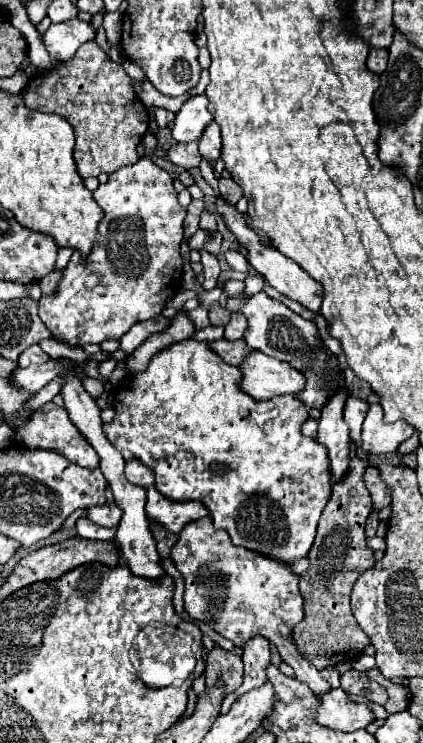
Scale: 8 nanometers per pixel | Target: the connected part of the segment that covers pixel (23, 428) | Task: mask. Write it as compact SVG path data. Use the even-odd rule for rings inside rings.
M46 403L42 405L38 411L32 413L32 417L28 419L26 425L20 425L14 433L14 439L18 445L26 445L26 447L42 447L42 449L50 449L56 451L60 455L64 455L66 459L70 459L72 463L80 465L80 467L88 467L94 469L100 465L100 459L96 459L96 451L92 451L92 447L88 447L88 441L80 435L80 431L70 423L68 413L64 407L58 407L56 403Z

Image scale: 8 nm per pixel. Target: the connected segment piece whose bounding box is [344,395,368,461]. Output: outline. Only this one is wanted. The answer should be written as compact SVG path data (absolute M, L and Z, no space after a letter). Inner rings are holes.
M348 397L346 405L344 405L344 421L350 425L350 439L358 445L358 455L360 459L368 459L368 455L360 449L360 429L362 429L362 421L364 415L368 413L368 403L358 399L358 397Z

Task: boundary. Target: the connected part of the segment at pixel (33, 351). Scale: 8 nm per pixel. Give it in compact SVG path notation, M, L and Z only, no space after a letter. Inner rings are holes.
M32 345L32 347L28 347L28 349L20 355L18 365L20 365L20 367L28 367L28 365L34 365L34 363L42 365L42 363L46 363L48 359L50 359L50 357L40 349L40 345Z

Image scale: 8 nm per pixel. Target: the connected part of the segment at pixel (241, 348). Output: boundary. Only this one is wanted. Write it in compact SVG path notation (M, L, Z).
M220 339L220 341L212 341L210 347L212 347L212 351L216 351L226 363L236 365L236 367L252 353L252 347L248 347L248 345L244 343L244 339L240 339L240 341Z

